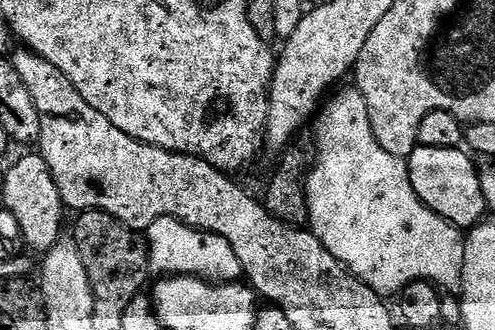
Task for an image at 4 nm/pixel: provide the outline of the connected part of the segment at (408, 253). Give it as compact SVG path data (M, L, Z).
M356 88L341 90L321 107L316 118L315 154L312 154L312 165L306 176L309 229L342 266L377 294L394 296L413 282L432 282L443 291L457 291L462 285L464 268L466 240L463 231L429 210L413 191L407 163L380 148L372 132L372 120L368 120L368 104L364 104L361 92Z

